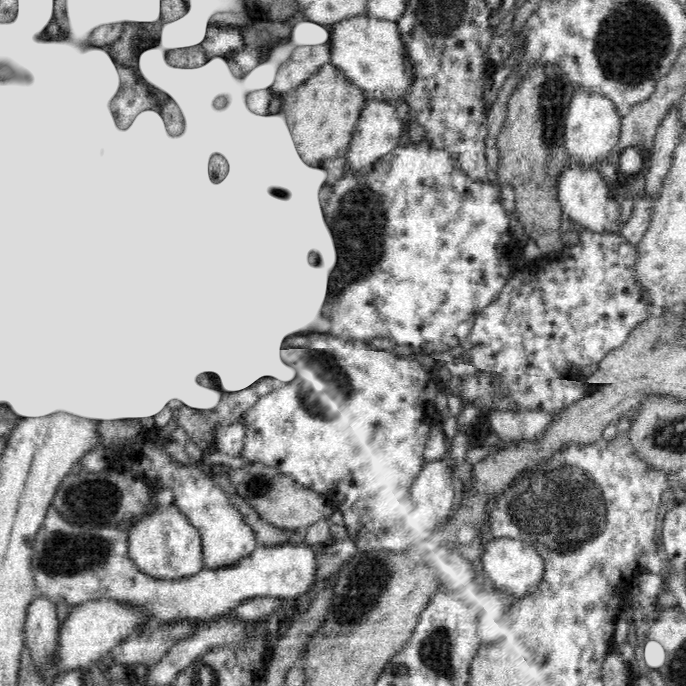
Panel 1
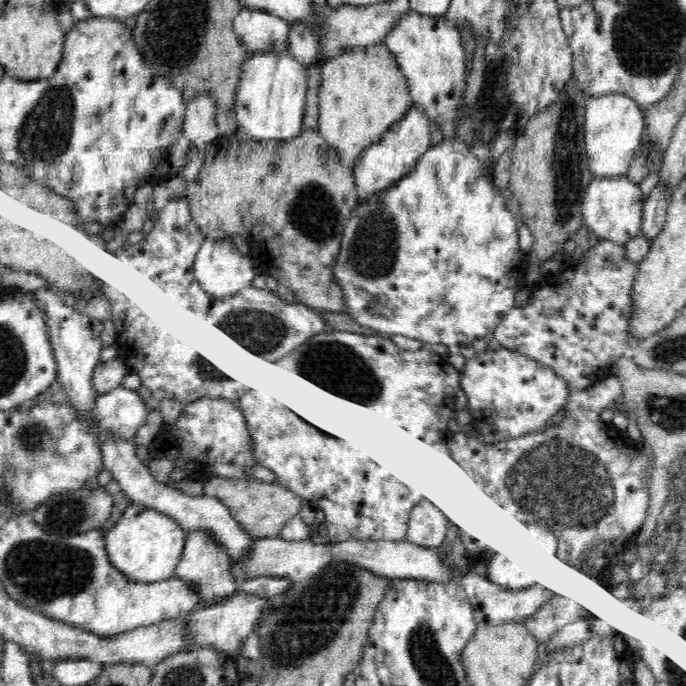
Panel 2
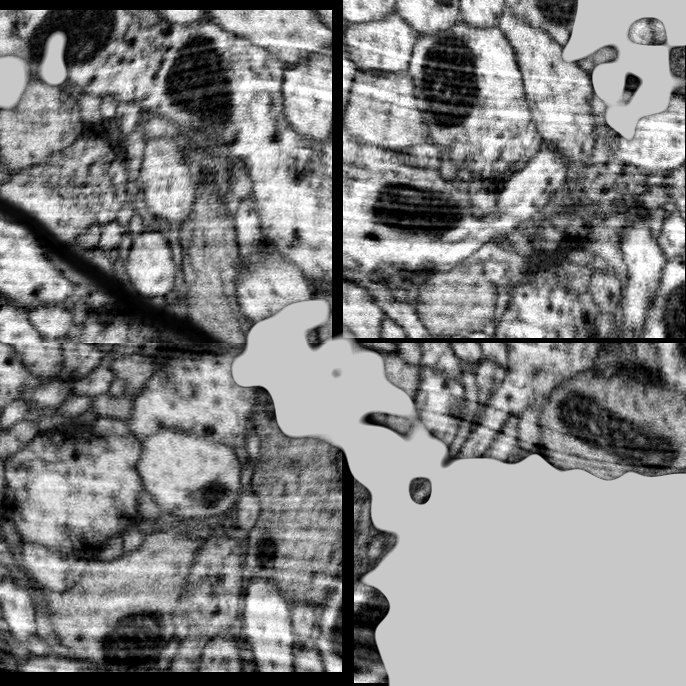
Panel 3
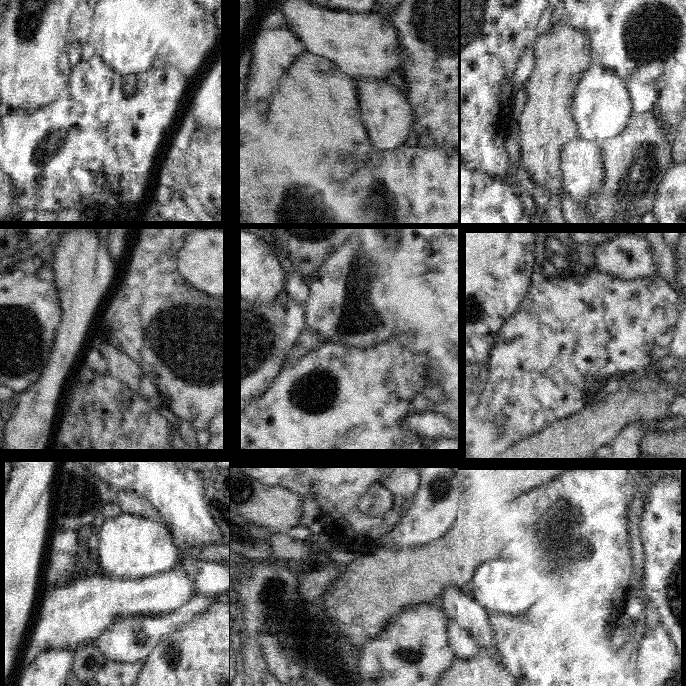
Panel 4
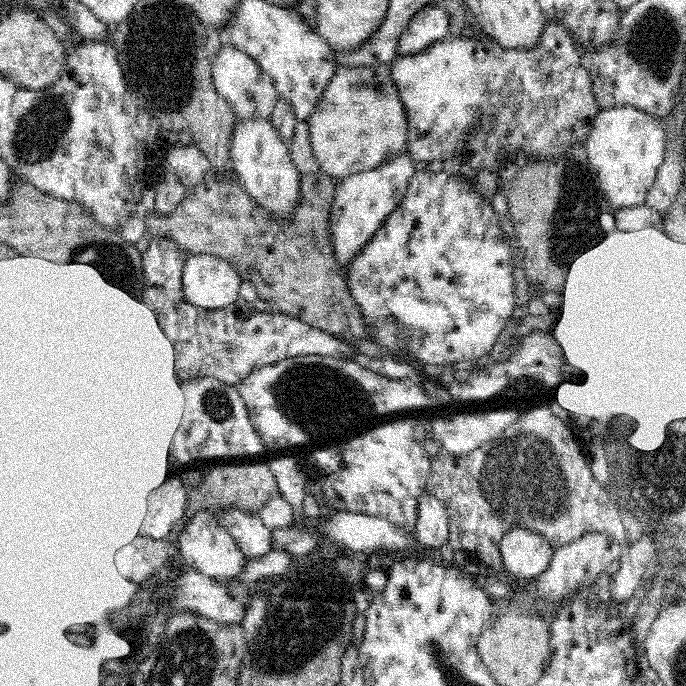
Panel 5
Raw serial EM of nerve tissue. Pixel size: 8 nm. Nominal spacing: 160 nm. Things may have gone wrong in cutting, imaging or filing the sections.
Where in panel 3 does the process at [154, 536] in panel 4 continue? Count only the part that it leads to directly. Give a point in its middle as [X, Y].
[195, 479]

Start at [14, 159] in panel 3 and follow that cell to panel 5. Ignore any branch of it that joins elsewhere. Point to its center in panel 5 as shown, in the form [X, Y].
[22, 47]

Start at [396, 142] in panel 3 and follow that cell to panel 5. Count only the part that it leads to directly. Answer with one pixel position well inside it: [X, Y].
[360, 125]

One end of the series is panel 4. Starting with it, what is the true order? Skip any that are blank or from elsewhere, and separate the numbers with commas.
4, 1, 2, 5, 3

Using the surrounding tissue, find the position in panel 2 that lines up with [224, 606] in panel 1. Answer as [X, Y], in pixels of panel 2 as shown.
[201, 608]

